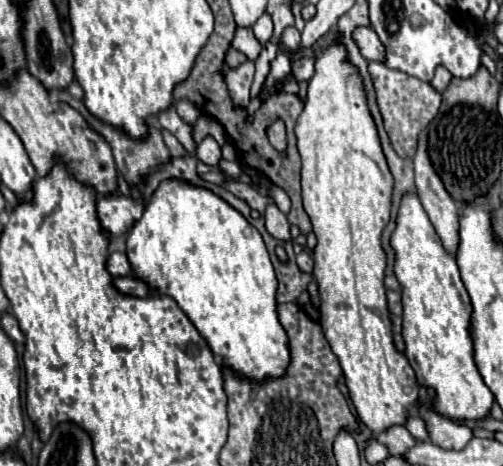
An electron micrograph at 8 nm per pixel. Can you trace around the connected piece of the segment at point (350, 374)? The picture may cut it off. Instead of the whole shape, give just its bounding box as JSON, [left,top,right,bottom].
[295,44,419,434]

